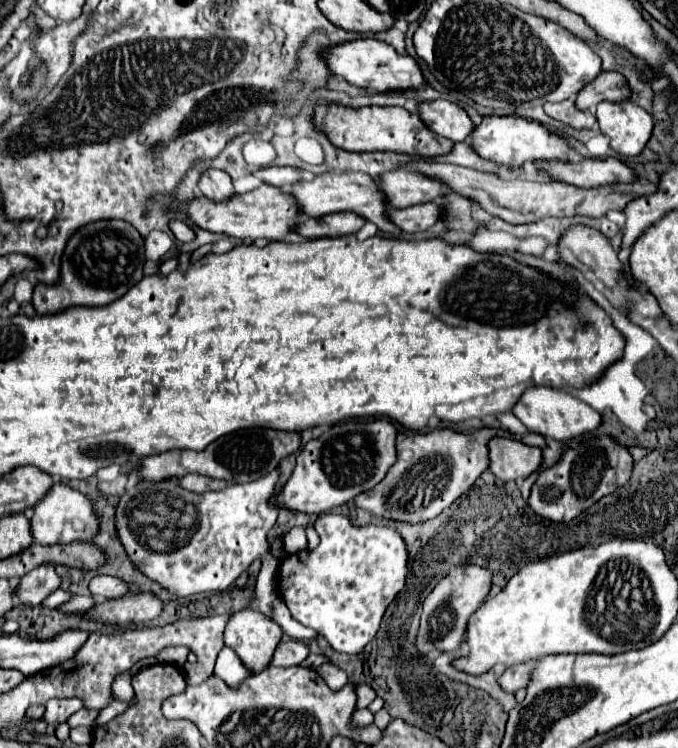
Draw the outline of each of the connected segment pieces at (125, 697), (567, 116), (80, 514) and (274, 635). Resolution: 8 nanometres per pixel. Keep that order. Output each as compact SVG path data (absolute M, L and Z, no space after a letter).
M126 670L120 676L116 676L116 680L112 682L112 698L114 700L122 700L122 702L130 702L134 698L134 690L132 690L132 672Z
M564 100L564 102L560 102L560 104L544 104L544 112L546 112L550 118L554 118L554 120L566 124L566 126L572 126L572 128L576 128L576 130L594 128L594 124L596 124L594 114L592 114L592 112L582 112L582 110L578 110L572 100Z
M54 484L48 494L34 504L34 516L32 516L32 536L38 544L70 544L74 540L84 540L84 536L92 536L96 532L96 514L92 508L92 502L80 494L78 490L72 490L66 484Z
M240 610L230 616L224 642L254 672L262 672L274 656L282 628L258 610Z

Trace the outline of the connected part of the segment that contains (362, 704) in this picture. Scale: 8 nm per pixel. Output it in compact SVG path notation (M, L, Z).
M356 684L356 696L358 696L358 708L366 708L374 698L376 698L376 692L368 686L368 684Z

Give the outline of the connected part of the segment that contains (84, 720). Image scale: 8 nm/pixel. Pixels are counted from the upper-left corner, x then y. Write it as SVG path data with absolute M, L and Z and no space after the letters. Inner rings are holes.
M82 708L82 710L74 712L74 714L68 718L68 724L70 724L70 728L76 728L76 726L92 726L92 722L94 722L96 716L98 716L96 710L86 710L86 708Z

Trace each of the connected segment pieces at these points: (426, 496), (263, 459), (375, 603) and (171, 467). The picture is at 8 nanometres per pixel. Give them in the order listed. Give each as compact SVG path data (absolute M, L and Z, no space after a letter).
M436 428L426 434L414 432L398 440L398 460L388 470L386 478L376 488L362 492L354 502L374 516L412 524L436 518L488 468L488 440L492 436L494 428L480 428L474 432L454 432L448 428Z
M248 428L218 438L202 452L180 450L180 464L184 466L186 472L196 472L226 482L252 482L260 476L266 476L270 470L278 466L278 460L290 456L298 448L300 448L298 432L282 432L272 428Z
M320 514L314 522L320 544L314 550L302 550L282 558L278 566L276 590L288 606L294 620L318 630L336 652L358 654L376 636L388 604L398 596L408 576L408 548L404 538L392 526L364 524L356 526L344 514Z
M178 450L154 454L142 460L142 480L178 478Z

